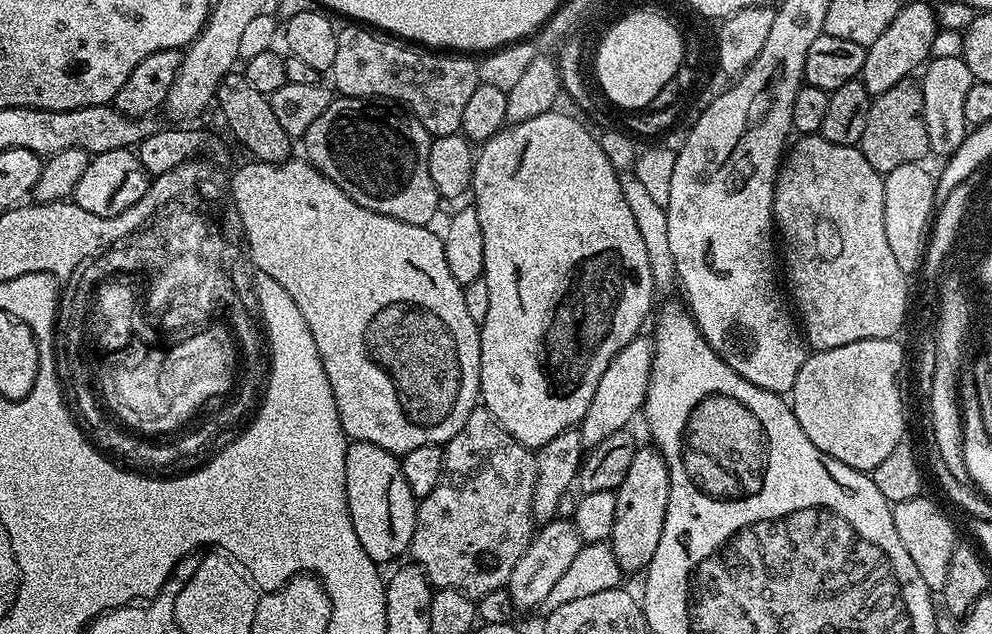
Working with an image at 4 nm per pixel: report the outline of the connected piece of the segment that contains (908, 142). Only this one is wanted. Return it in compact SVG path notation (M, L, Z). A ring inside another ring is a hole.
M915 83L898 84L873 99L870 114L866 118L866 130L862 130L858 147L866 162L870 162L870 166L874 166L874 170L881 174L894 170L894 166L923 161L923 156L929 155L924 103Z

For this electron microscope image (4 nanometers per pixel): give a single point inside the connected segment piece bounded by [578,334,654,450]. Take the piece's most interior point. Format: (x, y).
(622, 389)

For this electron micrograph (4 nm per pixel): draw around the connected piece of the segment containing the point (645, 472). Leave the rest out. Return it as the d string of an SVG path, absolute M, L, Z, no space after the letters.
M637 447L634 462L626 470L626 478L615 491L613 530L610 547L621 573L643 573L658 550L658 538L662 538L662 526L666 522L666 510L670 496L670 478L666 462L655 447Z

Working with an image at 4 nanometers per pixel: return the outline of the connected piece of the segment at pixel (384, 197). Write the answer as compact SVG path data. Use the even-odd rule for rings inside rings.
M340 96L333 99L330 106L306 130L302 137L303 155L346 198L374 214L389 216L407 224L431 225L436 216L436 207L442 204L442 197L436 192L434 182L430 179L428 155L433 136L422 126L422 122L411 112L388 102L362 96Z

